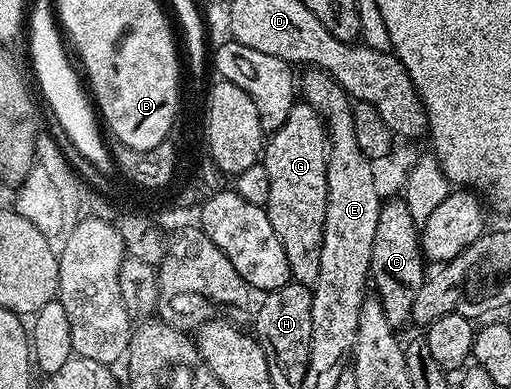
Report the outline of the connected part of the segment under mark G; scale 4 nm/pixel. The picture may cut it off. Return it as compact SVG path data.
M296 101L276 131L270 132L261 156L269 173L267 216L285 249L294 282L314 285L321 269L321 241L327 204L327 129L323 119L305 102Z

